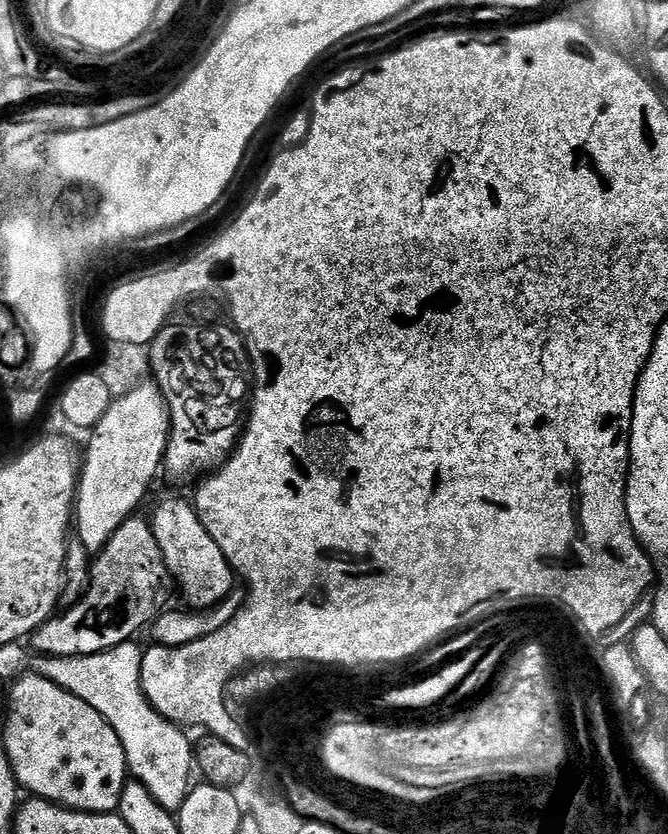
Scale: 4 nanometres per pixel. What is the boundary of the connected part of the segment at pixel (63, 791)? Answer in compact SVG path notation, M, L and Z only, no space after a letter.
M24 676L15 681L12 685L12 693L8 696L8 717L4 720L4 744L2 750L8 756L8 765L12 767L12 772L16 775L16 783L21 789L24 788L33 797L48 801L49 804L57 805L61 808L69 809L73 812L87 812L89 814L112 814L117 811L120 803L120 793L122 785L126 780L126 765L124 749L121 747L117 733L113 731L107 721L100 716L98 710L92 709L84 701L80 701L74 694L64 688L60 688L51 679L43 680L40 676Z

